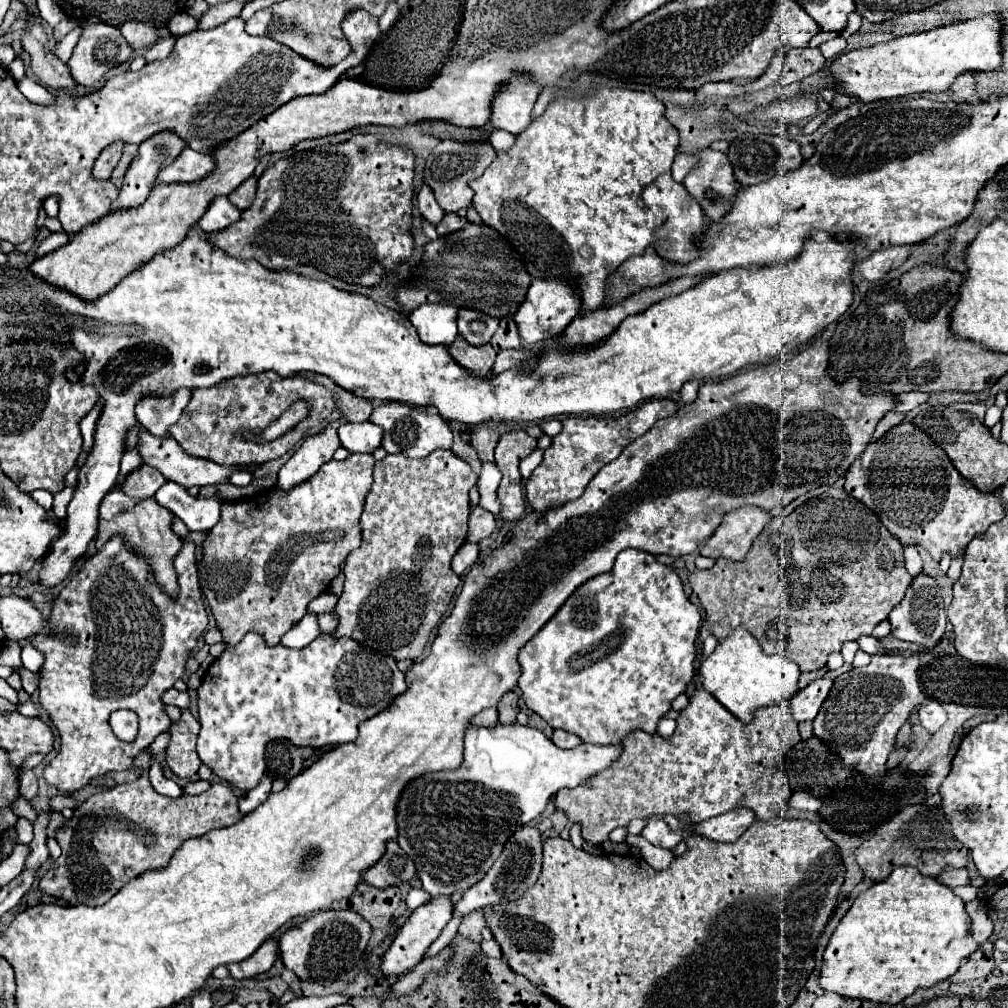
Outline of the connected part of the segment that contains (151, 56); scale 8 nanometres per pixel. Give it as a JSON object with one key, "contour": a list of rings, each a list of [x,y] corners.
{"contour":[[[168,36],[168,38],[164,38],[164,40],[160,40],[160,42],[156,42],[156,44],[152,44],[146,52],[144,52],[144,58],[146,58],[146,62],[152,62],[152,60],[160,60],[160,58],[166,58],[170,52],[172,52],[172,48],[174,48],[174,36]]]}

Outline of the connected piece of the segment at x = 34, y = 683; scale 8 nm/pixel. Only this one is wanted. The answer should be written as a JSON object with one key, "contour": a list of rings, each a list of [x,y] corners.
{"contour":[[[14,668],[14,672],[20,674],[20,678],[22,678],[22,688],[24,688],[28,694],[32,694],[32,692],[38,688],[38,674],[36,674],[36,672],[30,672],[30,670],[26,670],[26,668]]]}

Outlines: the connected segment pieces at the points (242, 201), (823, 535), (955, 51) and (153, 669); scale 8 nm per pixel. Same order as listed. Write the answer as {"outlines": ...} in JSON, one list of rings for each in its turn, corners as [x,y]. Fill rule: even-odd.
{"outlines":[[[[250,176],[248,180],[244,180],[232,194],[228,194],[228,200],[238,206],[240,210],[246,210],[252,200],[254,200],[254,194],[256,194],[256,178]]],[[[822,494],[798,506],[786,518],[772,520],[754,540],[750,552],[740,562],[716,560],[708,570],[694,570],[688,578],[690,588],[708,612],[710,634],[720,642],[734,628],[744,626],[766,654],[784,654],[800,666],[802,672],[818,670],[826,664],[830,652],[838,652],[842,642],[870,634],[878,622],[904,598],[912,576],[904,568],[902,544],[894,538],[878,516],[856,498],[840,494]]],[[[984,14],[972,20],[964,20],[952,26],[942,26],[934,28],[928,32],[920,34],[910,34],[910,36],[900,36],[890,42],[882,42],[876,46],[860,48],[846,52],[834,60],[830,66],[830,72],[834,76],[834,84],[846,92],[856,96],[862,102],[872,102],[872,100],[884,100],[884,98],[900,98],[900,96],[910,96],[910,94],[942,94],[948,92],[952,82],[964,74],[964,72],[986,72],[986,70],[996,70],[1002,66],[1002,36],[1004,36],[1004,26],[1000,14]]],[[[112,536],[102,550],[98,550],[92,558],[84,562],[78,574],[66,584],[60,592],[58,600],[52,604],[52,612],[48,616],[50,634],[38,634],[30,640],[30,644],[46,654],[46,662],[40,674],[40,706],[50,716],[50,722],[60,734],[60,750],[52,756],[52,760],[44,766],[44,778],[48,784],[56,786],[60,792],[76,792],[88,784],[88,780],[98,778],[110,770],[128,770],[132,766],[132,758],[154,742],[154,738],[170,728],[170,718],[166,714],[166,704],[162,702],[162,694],[172,688],[176,678],[180,678],[186,670],[186,660],[196,646],[198,636],[208,626],[206,608],[202,602],[202,592],[198,584],[198,568],[196,568],[196,544],[184,540],[180,554],[174,556],[174,568],[178,574],[178,596],[170,598],[164,594],[162,586],[158,586],[154,572],[146,558],[138,556],[124,536]],[[64,632],[74,638],[74,642],[66,642]],[[116,708],[134,710],[140,718],[140,730],[134,742],[122,742],[112,732],[108,718]]]]}

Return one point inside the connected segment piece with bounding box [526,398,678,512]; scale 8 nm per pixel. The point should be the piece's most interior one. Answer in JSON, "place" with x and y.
{"place":[585,445]}

